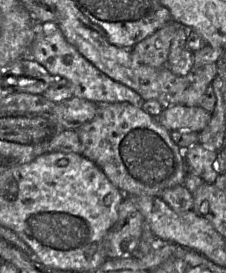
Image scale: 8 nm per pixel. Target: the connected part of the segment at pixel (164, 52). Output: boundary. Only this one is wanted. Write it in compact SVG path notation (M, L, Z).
M171 21L164 27L133 46L131 54L134 60L151 67L168 65L172 41L181 25Z

